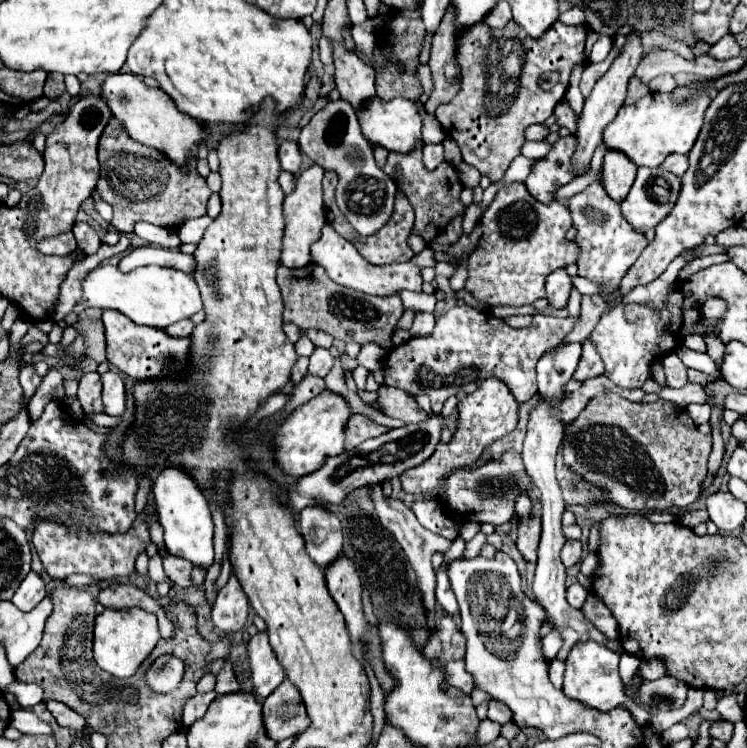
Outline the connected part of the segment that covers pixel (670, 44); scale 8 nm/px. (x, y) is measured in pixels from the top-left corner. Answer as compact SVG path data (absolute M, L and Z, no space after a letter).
M641 32L641 38L643 38L645 54L647 54L653 46L663 46L663 48L669 48L669 50L681 54L681 56L687 58L687 60L695 60L693 50L691 50L689 46L681 44L681 42L675 40L675 38L669 38L669 36L665 36L665 34L657 34L657 32Z

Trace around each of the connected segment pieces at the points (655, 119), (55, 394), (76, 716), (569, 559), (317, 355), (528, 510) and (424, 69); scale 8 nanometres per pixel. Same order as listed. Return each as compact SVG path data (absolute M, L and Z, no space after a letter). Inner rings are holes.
M675 88L671 94L659 94L659 92L647 94L631 106L621 106L617 118L603 130L603 146L607 150L623 152L637 166L657 168L671 152L689 154L703 126L703 116L709 102L711 102L709 94L703 92L691 98L691 92L685 88ZM673 96L675 100L685 100L685 104L683 106L673 104Z
M51 368L47 372L47 376L43 378L39 390L29 400L29 406L27 408L29 408L31 420L37 420L41 416L41 412L43 412L43 408L45 408L47 402L51 402L51 400L63 400L63 398L65 398L63 378L61 378L61 374L55 368Z
M45 702L45 706L47 706L47 710L55 716L55 720L57 720L57 724L59 726L65 726L65 728L69 728L69 730L77 730L77 732L81 732L83 728L85 728L85 718L79 714L79 712L75 712L75 710L71 710L69 706L65 706L65 704L61 704L61 702Z
M567 540L563 550L561 550L561 560L567 568L575 566L581 562L581 556L583 556L583 544L581 540Z
M315 348L309 356L309 372L315 376L327 376L329 368L333 366L333 356L325 348Z
M519 494L517 496L517 516L531 516L533 514L533 504L529 502L529 496L527 494Z
M419 64L417 66L417 78L421 80L423 94L425 96L431 96L431 92L433 92L433 80L431 80L431 70L429 70L427 64Z

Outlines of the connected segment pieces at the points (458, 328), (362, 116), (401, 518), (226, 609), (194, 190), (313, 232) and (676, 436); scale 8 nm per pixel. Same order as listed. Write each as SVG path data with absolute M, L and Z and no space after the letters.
M467 304L453 306L443 316L437 318L435 330L429 336L411 338L409 342L393 348L387 354L383 372L385 384L397 386L411 394L427 394L431 398L431 408L435 414L441 412L445 400L455 396L465 384L465 392L475 392L481 382L489 376L495 376L507 384L517 402L527 402L537 394L535 364L537 360L553 346L557 346L577 324L579 318L567 316L545 316L535 314L531 326L511 328L499 318L475 310Z
M373 96L373 100L365 100L365 108L357 112L357 118L361 124L363 136L371 142L385 146L387 150L409 152L415 146L415 142L421 140L421 118L417 108L409 100L401 100L401 98L381 100L379 96Z
M381 484L369 486L369 492L371 492L373 504L375 504L377 516L379 516L379 520L381 520L381 526L395 536L395 540L401 544L403 552L407 554L409 562L413 564L413 570L417 572L419 590L423 592L423 602L425 602L425 608L429 610L429 628L433 628L433 626L435 626L435 624L433 624L433 616L435 616L435 610L433 610L433 608L435 608L435 572L433 572L433 568L431 568L431 556L433 556L435 552L441 552L441 550L447 552L447 550L451 548L451 540L447 540L447 538L443 538L443 536L437 536L437 534L425 530L425 528L417 522L411 506L407 506L407 504L405 504L403 500L399 500L399 498L385 496Z
M235 576L229 578L225 588L219 590L217 600L211 608L211 622L221 632L239 632L247 622L249 600Z
M113 116L99 138L99 164L101 178L97 182L99 196L113 206L113 228L129 234L135 222L151 222L155 226L177 224L183 218L205 216L207 198L211 190L205 178L197 172L197 160L189 160L185 168L177 168L167 156L161 156L157 148L137 144Z
M313 164L309 170L299 174L295 192L285 196L285 202L283 202L285 236L283 236L281 264L288 268L301 268L310 263L311 242L319 236L319 232L325 224L325 210L323 210L323 198L321 198L321 178L323 178L323 168L319 164Z
M597 394L585 412L567 424L563 438L565 462L591 484L605 486L613 504L637 512L693 504L701 494L709 452L711 436L697 432L685 408L667 400L635 404L617 394Z

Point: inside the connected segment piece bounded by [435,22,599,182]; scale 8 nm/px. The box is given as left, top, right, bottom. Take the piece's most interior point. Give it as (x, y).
(499, 97)

